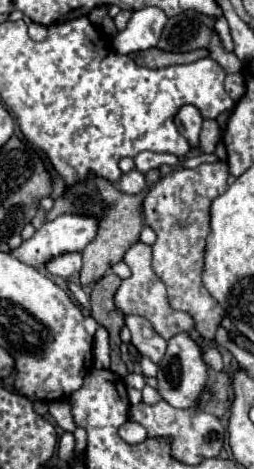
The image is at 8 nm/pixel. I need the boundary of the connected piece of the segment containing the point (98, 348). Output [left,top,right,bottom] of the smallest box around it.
[93,326,109,368]

